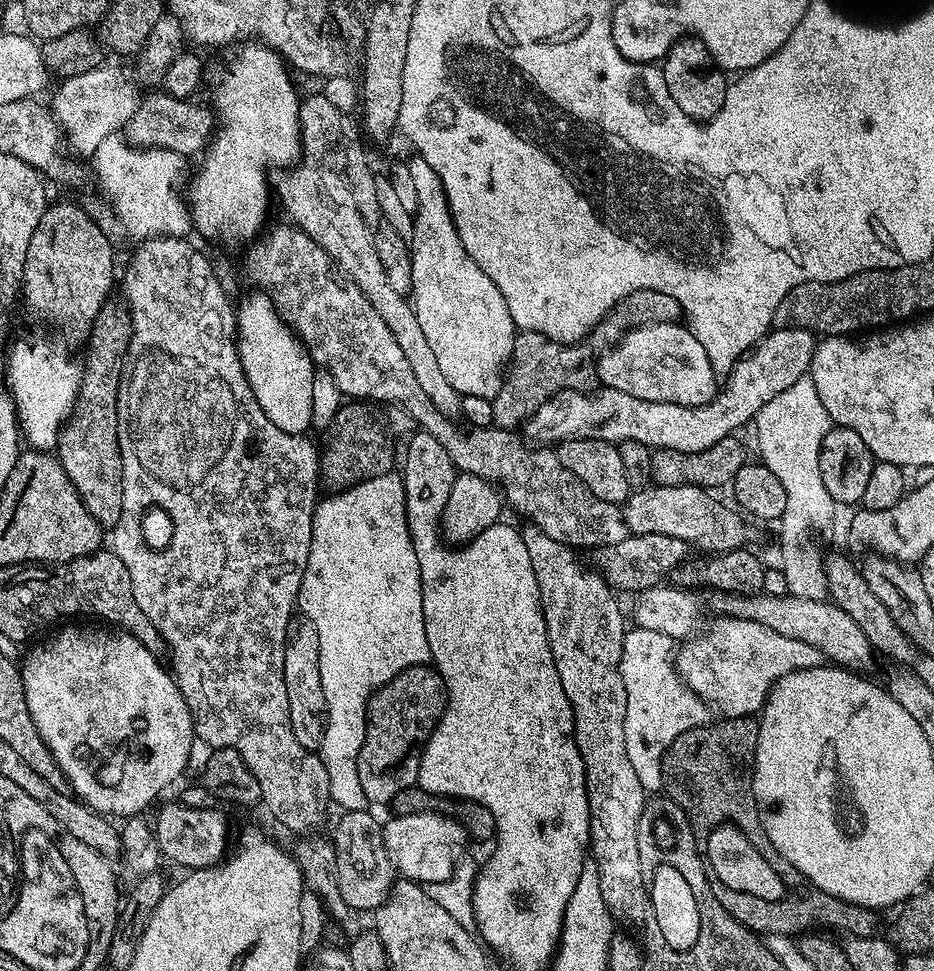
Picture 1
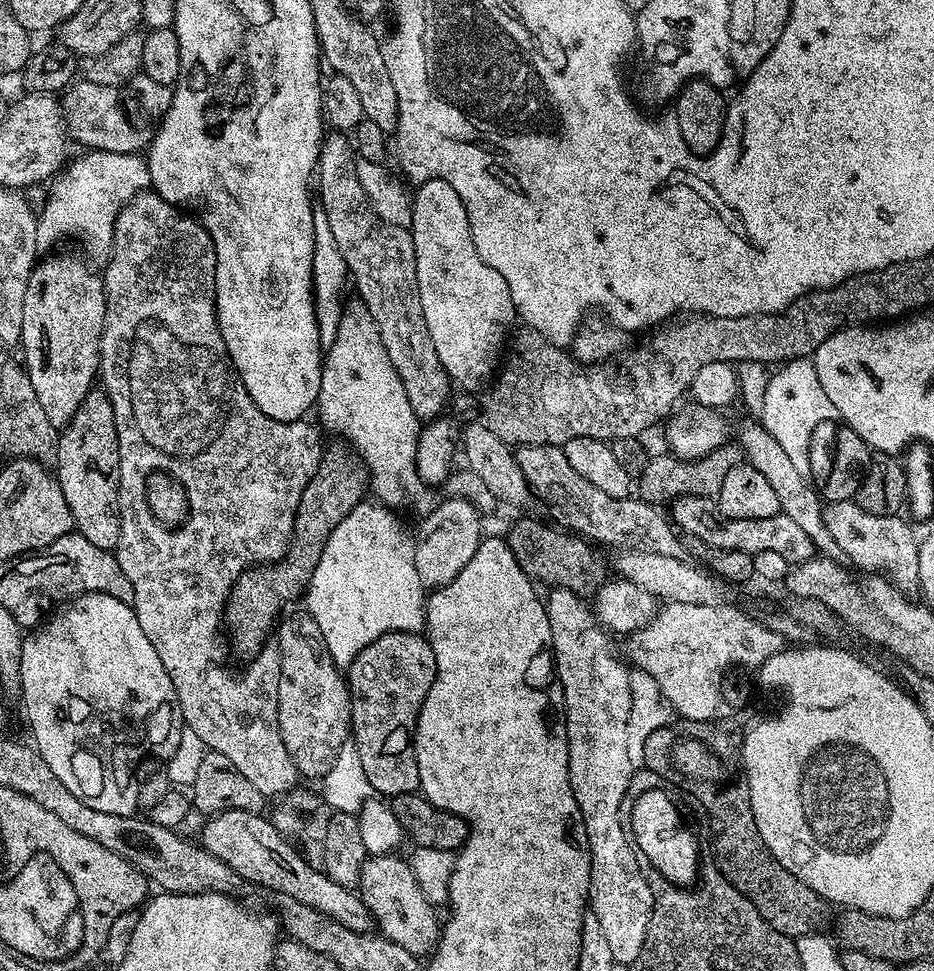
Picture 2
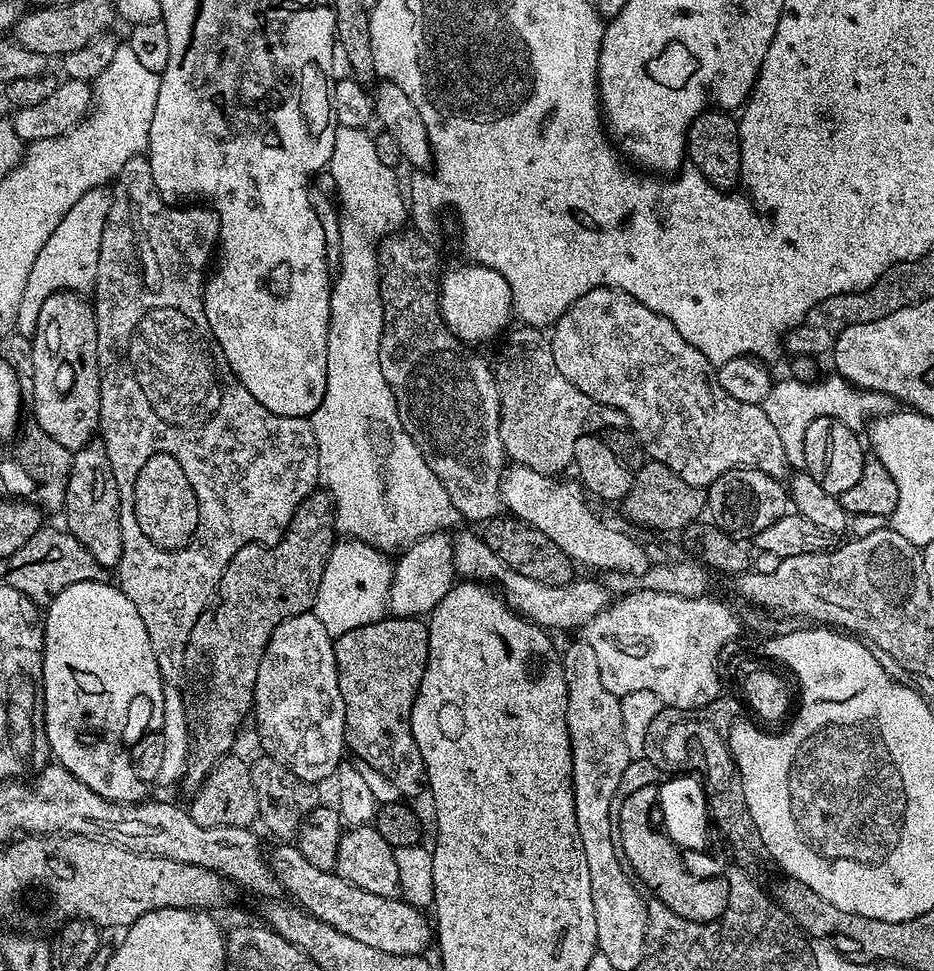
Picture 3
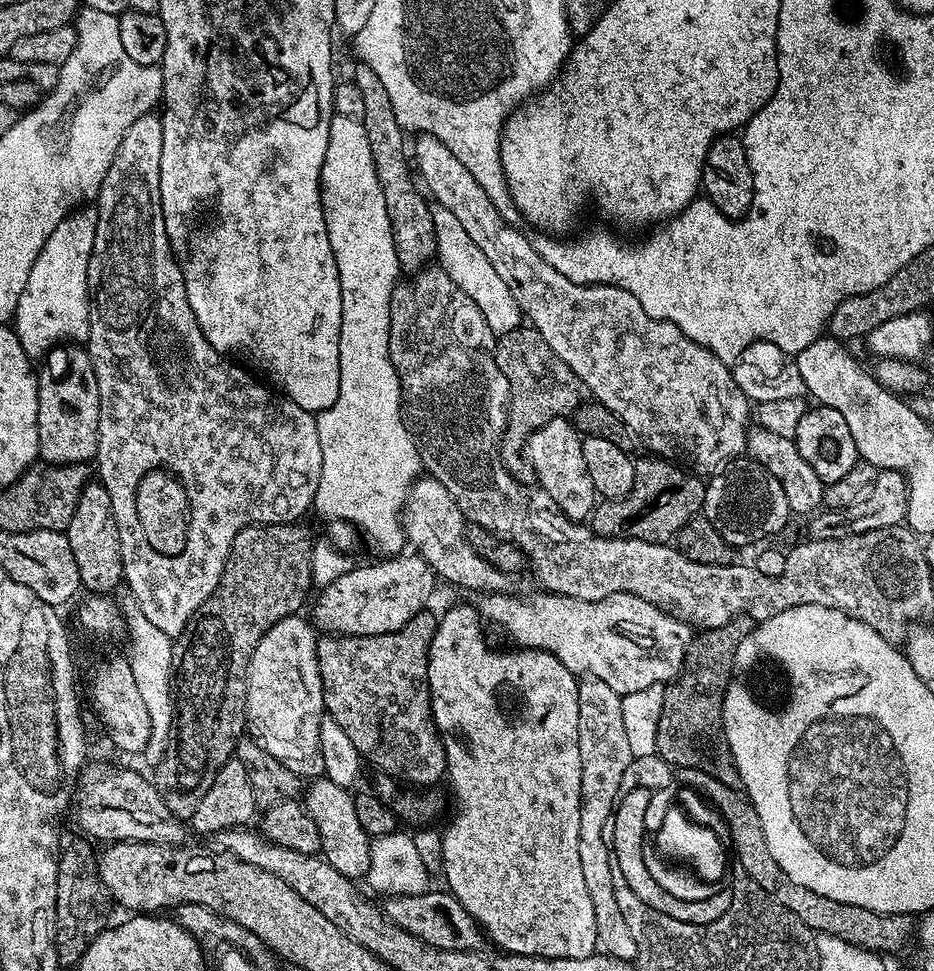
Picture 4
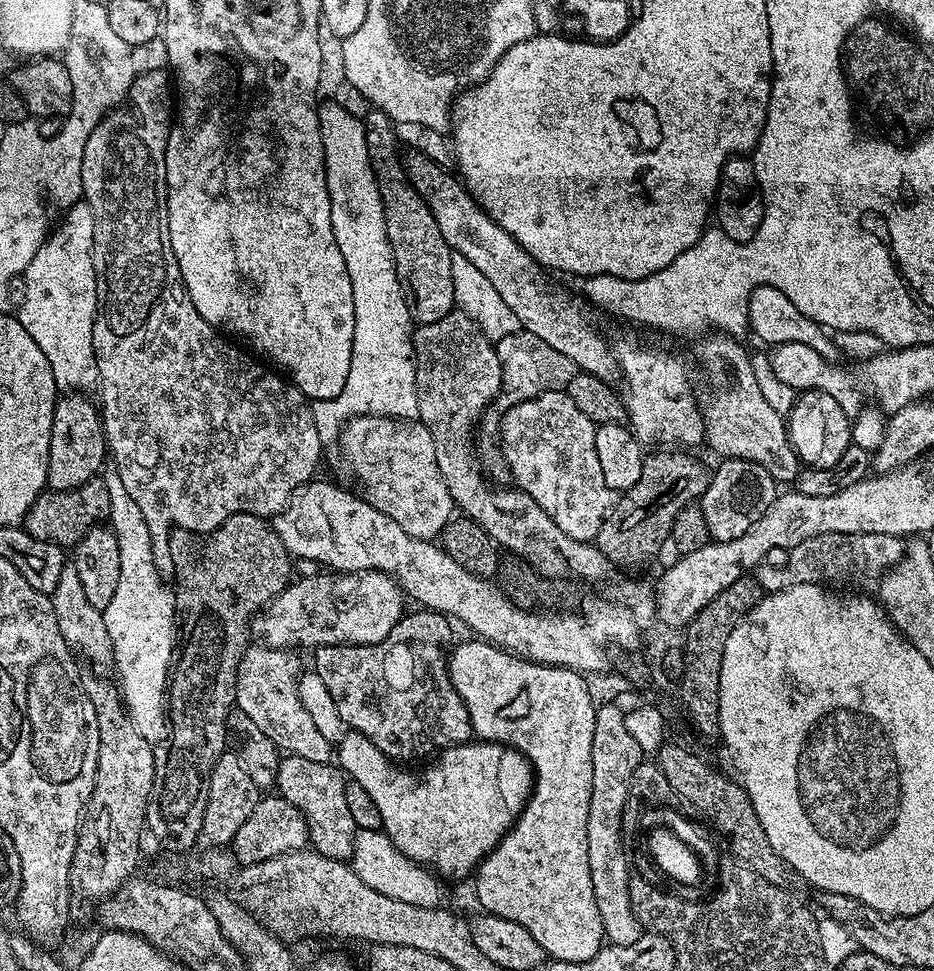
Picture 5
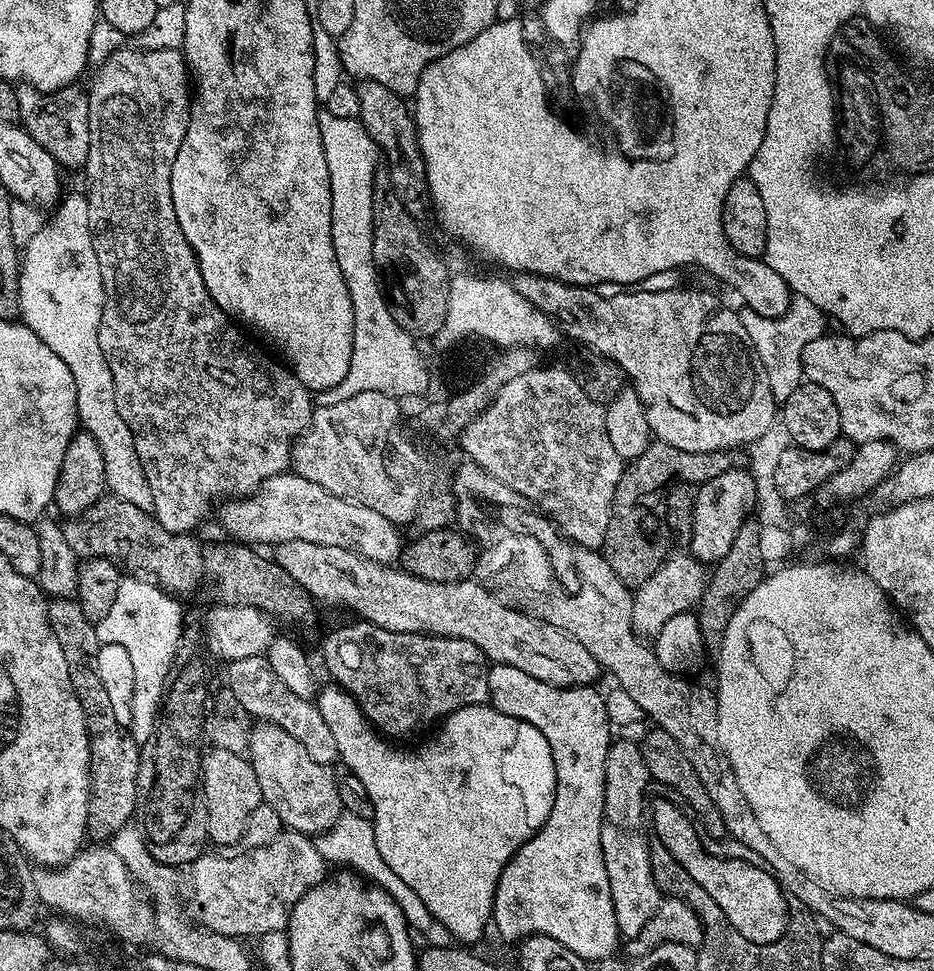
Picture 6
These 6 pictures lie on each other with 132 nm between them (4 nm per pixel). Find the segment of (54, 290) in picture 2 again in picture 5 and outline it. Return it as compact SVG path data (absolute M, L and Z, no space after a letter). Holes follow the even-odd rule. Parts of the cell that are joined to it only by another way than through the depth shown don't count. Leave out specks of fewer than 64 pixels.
M64 394L56 401L54 426L50 428L50 458L48 459L47 487L54 492L74 490L86 482L97 479L106 464L106 445L104 442L104 422L102 413L95 403L88 401L84 394Z

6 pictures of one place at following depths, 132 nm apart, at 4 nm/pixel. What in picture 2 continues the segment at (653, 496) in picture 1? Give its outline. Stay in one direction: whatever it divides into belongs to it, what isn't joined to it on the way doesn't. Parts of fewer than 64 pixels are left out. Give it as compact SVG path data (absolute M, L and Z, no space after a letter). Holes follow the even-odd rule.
M683 496L672 501L670 519L684 536L702 538L702 542L718 550L738 550L752 557L771 550L782 554L792 566L804 564L810 558L810 541L806 530L802 530L802 526L782 514L770 518L717 518L714 515L713 501L709 497Z

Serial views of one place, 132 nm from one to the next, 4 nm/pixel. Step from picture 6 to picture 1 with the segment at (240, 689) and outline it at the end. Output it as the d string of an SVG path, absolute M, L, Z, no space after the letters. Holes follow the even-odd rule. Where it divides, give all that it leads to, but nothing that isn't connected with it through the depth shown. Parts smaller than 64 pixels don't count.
M303 614L293 615L288 623L288 633L284 643L284 681L286 694L290 702L290 726L294 730L294 738L302 742L309 750L319 749L324 733L324 695L322 694L322 674L318 666L318 630L314 630L314 622Z

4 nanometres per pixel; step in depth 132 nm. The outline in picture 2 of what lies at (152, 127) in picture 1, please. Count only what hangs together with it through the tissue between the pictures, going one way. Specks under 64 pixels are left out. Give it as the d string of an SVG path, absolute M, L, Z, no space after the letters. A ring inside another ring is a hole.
M86 78L75 81L63 93L62 111L66 131L73 141L81 144L81 149L114 154L140 154L152 143L153 129L144 124L135 124L128 117L124 104L120 101L121 89L98 86Z

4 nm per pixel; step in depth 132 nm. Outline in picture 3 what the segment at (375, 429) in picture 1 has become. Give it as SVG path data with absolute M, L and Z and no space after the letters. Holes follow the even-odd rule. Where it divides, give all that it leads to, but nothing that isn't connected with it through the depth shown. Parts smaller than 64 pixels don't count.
M317 490L311 492L309 496L298 506L298 510L294 514L294 518L290 522L287 532L277 544L265 546L263 544L247 544L242 546L242 550L238 550L238 554L234 554L234 558L230 559L229 565L226 566L225 573L222 574L219 587L215 591L214 599L204 609L204 613L200 615L198 620L194 622L194 626L190 630L189 644L186 646L186 654L184 655L185 669L194 679L200 683L200 717L195 717L194 723L190 728L190 751L188 753L188 769L185 770L182 777L182 785L188 791L188 794L194 794L202 786L202 782L208 777L208 771L214 767L223 756L229 755L233 751L232 748L236 744L236 735L240 732L240 727L244 724L244 719L249 719L250 713L253 711L254 705L254 686L258 682L258 666L262 666L262 654L266 650L266 646L270 642L270 638L274 634L274 630L282 622L286 622L286 618L294 618L303 612L311 612L316 606L316 595L318 594L318 586L322 582L322 570L326 570L326 562L332 553L332 545L337 543L338 533L336 531L336 513L332 510L332 498L327 492Z

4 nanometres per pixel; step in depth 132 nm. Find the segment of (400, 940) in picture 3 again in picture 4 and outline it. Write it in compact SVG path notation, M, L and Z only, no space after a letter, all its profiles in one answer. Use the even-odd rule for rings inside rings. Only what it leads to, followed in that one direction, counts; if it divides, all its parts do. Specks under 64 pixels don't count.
M429 890L414 896L389 896L383 903L382 911L387 920L430 946L474 952L483 945L480 943L485 943L486 937L475 918L447 890Z

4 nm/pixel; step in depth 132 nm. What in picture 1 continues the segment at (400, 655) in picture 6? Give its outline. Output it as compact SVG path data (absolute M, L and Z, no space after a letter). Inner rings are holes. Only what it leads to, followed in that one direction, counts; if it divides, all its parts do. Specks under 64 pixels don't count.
M419 664L413 668L402 670L402 674L398 674L391 680L389 684L384 684L382 687L372 695L368 702L368 725L366 726L366 738L362 742L362 750L358 754L358 782L362 782L362 794L366 794L369 805L376 806L376 804L384 804L384 806L391 805L392 799L398 794L402 794L402 790L413 787L418 778L418 766L420 759L424 753L426 742L430 738L430 734L436 729L436 724L442 718L444 707L448 705L448 687L444 684L444 679L440 677L440 673L436 671L435 667L428 664Z

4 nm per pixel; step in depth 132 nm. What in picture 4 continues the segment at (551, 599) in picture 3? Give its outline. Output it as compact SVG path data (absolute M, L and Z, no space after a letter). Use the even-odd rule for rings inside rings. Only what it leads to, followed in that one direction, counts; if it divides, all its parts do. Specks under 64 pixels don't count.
M425 475L417 479L408 489L400 520L404 523L405 541L411 547L412 544L416 547L413 548L415 555L421 556L441 581L449 580L460 588L469 588L475 594L508 592L511 589L513 577L498 571L493 564L477 554L474 546L470 546L462 510L458 510L454 498L450 498L450 490L446 490L446 486L442 486L442 482L433 476Z

